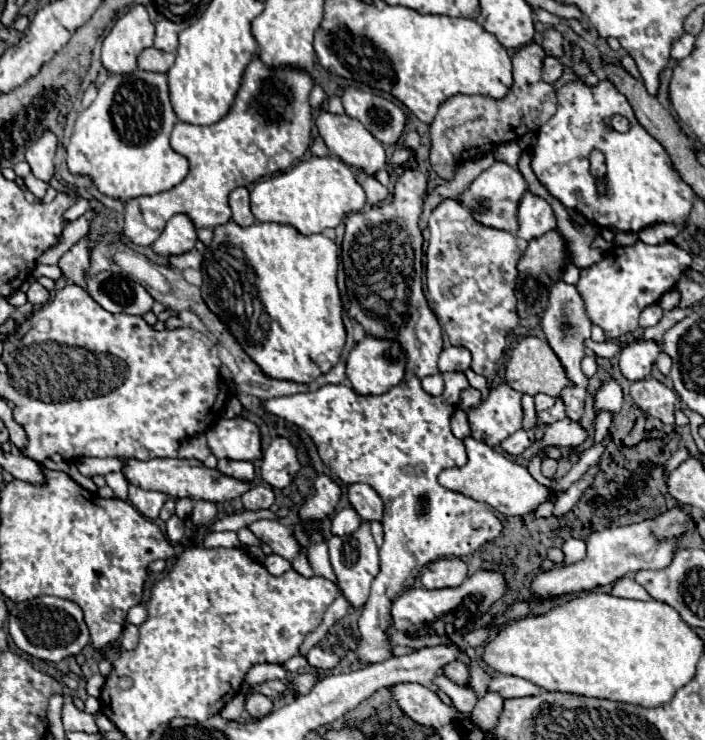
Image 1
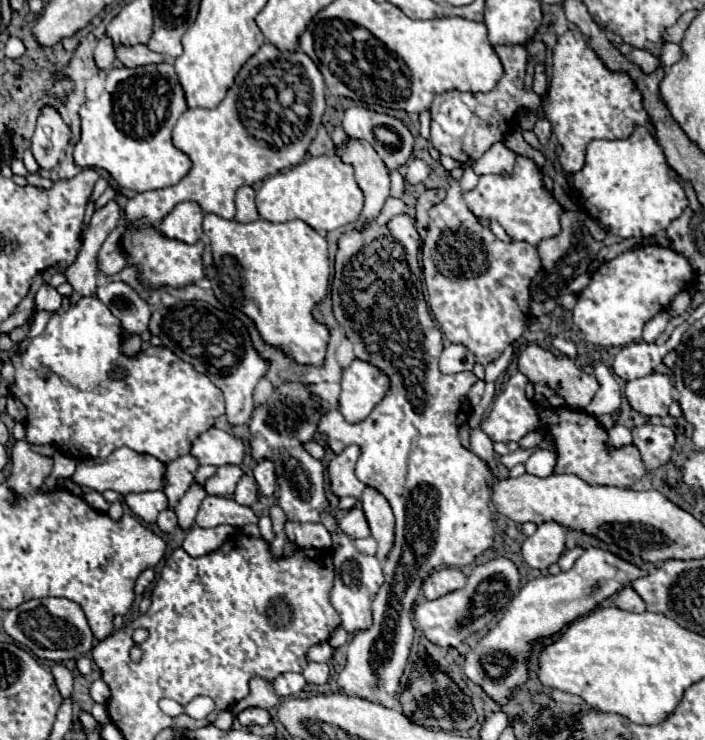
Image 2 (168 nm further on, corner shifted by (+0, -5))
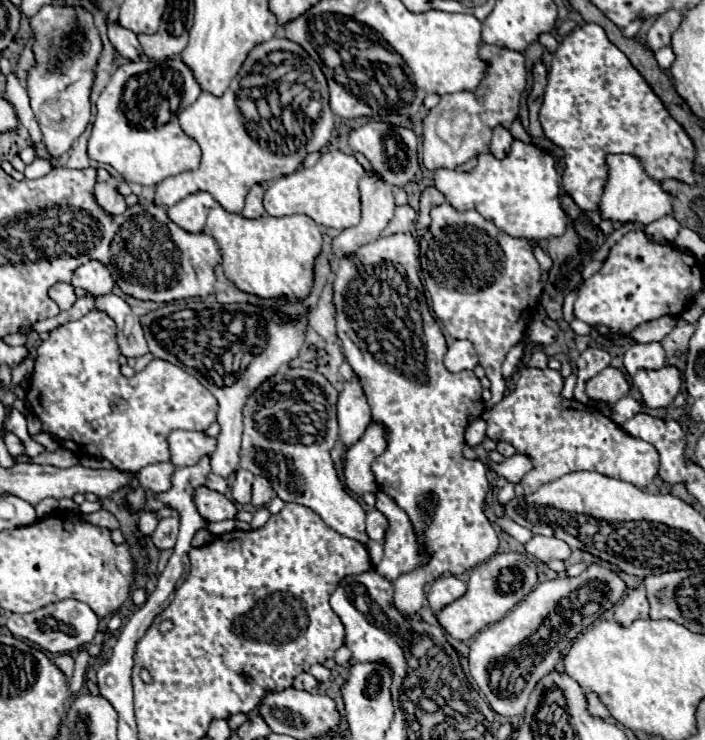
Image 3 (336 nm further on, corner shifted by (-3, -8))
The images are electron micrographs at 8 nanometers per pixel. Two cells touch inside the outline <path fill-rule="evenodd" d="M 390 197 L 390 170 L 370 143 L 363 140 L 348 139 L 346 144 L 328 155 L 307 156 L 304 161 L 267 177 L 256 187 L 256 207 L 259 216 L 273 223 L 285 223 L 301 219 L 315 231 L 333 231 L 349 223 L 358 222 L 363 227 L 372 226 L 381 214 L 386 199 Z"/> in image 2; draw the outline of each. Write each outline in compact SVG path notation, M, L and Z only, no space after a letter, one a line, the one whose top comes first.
M348 139L335 152L352 165L357 185L364 195L358 223L363 227L372 226L390 197L390 170L367 141Z
M334 151L328 155L307 156L294 167L265 178L256 187L255 202L260 218L267 221L285 223L301 219L315 231L333 231L358 222L364 195L357 185L352 165Z

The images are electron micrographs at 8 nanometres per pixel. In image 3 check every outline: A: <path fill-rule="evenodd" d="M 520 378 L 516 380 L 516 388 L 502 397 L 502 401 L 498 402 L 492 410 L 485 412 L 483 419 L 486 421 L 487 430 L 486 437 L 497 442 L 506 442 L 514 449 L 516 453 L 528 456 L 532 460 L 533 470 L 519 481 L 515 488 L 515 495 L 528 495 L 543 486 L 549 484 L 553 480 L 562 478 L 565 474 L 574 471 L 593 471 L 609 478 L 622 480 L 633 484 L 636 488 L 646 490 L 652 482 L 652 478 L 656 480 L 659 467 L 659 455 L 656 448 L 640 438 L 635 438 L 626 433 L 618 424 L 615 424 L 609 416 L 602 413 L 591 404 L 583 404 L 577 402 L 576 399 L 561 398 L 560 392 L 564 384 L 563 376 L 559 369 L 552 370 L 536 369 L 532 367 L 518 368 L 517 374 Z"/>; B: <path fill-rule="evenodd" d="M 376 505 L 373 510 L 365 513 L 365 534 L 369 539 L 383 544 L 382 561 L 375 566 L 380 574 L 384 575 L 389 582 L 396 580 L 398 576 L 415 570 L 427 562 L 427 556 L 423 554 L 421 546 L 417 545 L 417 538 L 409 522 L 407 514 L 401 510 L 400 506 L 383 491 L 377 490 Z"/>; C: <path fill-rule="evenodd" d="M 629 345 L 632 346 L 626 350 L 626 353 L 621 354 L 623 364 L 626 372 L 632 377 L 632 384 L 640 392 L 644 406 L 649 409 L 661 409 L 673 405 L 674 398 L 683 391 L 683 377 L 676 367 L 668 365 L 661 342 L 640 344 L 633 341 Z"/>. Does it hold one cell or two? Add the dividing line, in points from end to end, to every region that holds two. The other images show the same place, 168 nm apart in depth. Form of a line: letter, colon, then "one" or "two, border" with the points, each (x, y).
A: one
B: two, border (374, 509), (377, 509), (387, 521), (383, 543)
C: two, border (667, 365), (658, 369), (640, 369), (632, 377)

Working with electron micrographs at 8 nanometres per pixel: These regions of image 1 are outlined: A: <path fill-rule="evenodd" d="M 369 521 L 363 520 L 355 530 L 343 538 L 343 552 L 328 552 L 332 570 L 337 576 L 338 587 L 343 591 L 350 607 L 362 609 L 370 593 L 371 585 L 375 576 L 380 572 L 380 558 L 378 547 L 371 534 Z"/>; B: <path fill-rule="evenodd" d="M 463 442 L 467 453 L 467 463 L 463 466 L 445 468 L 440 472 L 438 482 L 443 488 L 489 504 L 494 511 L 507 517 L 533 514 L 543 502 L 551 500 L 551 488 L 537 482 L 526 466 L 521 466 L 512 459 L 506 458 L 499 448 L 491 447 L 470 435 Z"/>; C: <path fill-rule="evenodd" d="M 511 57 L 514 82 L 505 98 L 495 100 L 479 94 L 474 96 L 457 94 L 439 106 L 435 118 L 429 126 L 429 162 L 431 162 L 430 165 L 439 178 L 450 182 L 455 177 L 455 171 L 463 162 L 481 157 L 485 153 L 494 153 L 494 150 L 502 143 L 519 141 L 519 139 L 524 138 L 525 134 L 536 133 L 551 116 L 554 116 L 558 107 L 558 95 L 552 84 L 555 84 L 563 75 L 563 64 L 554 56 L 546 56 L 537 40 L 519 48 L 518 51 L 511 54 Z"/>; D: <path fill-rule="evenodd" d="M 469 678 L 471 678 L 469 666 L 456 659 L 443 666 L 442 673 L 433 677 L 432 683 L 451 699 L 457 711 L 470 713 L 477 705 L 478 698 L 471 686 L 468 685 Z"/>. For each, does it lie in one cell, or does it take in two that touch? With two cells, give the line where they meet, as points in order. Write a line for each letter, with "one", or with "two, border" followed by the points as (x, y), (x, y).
A: one
B: one
C: two, border (546, 56), (542, 60), (541, 77), (551, 84)
D: two, border (441, 674), (458, 685), (467, 685)

